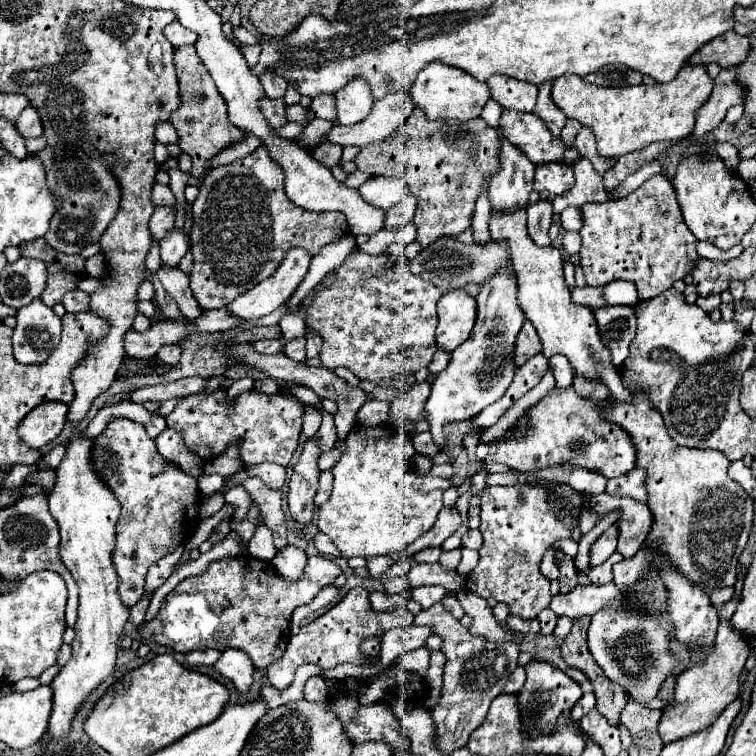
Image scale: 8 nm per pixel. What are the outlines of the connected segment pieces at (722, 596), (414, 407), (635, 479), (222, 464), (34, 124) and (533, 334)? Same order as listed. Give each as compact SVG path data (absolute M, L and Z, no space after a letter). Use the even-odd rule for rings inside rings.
M734 587L716 588L716 592L712 594L712 604L714 604L714 608L720 610L720 608L734 596L732 592L734 592Z
M416 382L410 390L402 392L396 400L390 402L388 420L396 424L402 424L406 420L412 422L420 420L428 396L430 396L430 382Z
M634 468L618 478L610 478L606 494L646 502L646 472L642 468Z
M228 448L220 458L214 458L210 462L206 462L204 472L206 474L220 474L224 478L228 478L230 474L234 474L238 468L242 468L242 460L238 460L238 450L236 448Z
M28 104L28 106L22 110L22 114L18 116L16 128L20 130L20 134L22 134L24 138L36 138L36 136L42 134L42 120L40 120L38 110L36 110L32 104Z
M526 320L520 334L518 334L518 338L516 338L516 348L514 348L516 366L522 366L526 360L536 356L538 352L542 352L540 336L538 336L534 324L530 324L530 320Z

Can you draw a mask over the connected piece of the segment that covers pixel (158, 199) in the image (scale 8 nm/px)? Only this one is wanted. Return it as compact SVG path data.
M154 182L154 188L152 188L152 196L150 196L150 200L152 200L152 204L156 204L156 206L160 206L160 204L170 204L170 206L174 206L174 204L176 204L172 190L170 190L168 186L158 184L158 182Z

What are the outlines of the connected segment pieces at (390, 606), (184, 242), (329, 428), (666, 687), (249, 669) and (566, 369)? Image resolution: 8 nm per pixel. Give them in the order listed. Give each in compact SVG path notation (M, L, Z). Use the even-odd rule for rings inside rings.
M404 590L404 594L398 594L398 596L386 596L382 592L370 592L370 604L376 612L388 612L388 610L394 610L398 606L404 606L408 600L412 598L412 590Z
M172 228L162 240L160 240L160 254L164 266L178 266L180 258L188 252L188 234L184 228Z
M322 408L319 409L322 415L322 426L320 426L320 440L322 440L322 446L324 446L324 452L332 448L332 444L336 442L336 428L334 428L334 418L332 414L328 414Z
M668 676L668 680L664 680L664 684L658 692L658 698L664 700L668 706L674 702L674 688L676 688L676 676Z
M238 648L222 650L222 656L212 664L212 668L218 674L230 678L242 694L250 690L252 676L254 676L254 664L244 652L238 652Z
M552 356L548 360L548 364L550 364L552 372L554 372L558 388L566 388L566 386L572 384L576 372L574 372L574 368L570 368L570 364L568 364L568 360L564 356Z

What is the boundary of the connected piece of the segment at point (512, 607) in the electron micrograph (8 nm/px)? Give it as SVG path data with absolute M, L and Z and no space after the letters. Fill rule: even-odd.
M516 484L516 486L488 486L480 496L480 532L484 536L484 546L480 548L480 562L468 574L466 588L482 598L494 598L508 606L512 616L532 620L540 610L548 608L552 594L550 580L540 571L544 554L560 538L570 538L570 526L552 510L550 506L550 486L544 484Z

